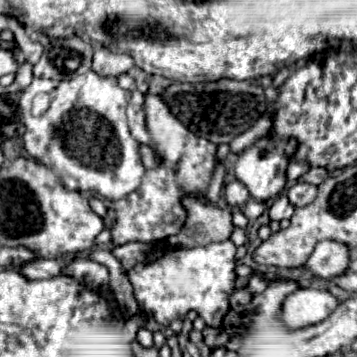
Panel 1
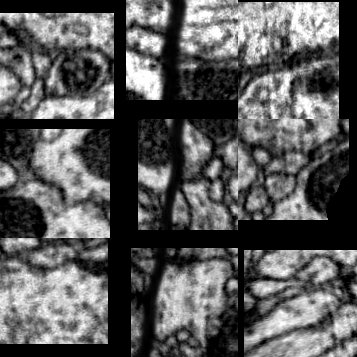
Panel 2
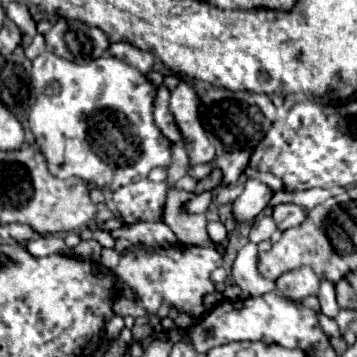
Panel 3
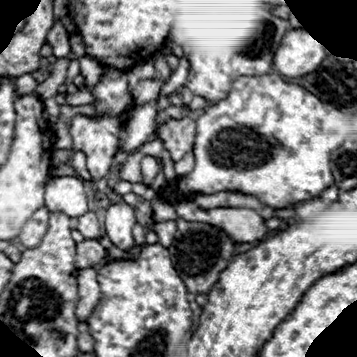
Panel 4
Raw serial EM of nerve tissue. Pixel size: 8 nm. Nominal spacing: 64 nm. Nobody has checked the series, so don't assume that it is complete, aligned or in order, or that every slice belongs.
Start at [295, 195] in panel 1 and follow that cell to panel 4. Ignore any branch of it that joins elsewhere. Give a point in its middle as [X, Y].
[89, 252]

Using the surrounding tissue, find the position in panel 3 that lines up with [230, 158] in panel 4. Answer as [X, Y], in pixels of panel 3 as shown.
[131, 145]

